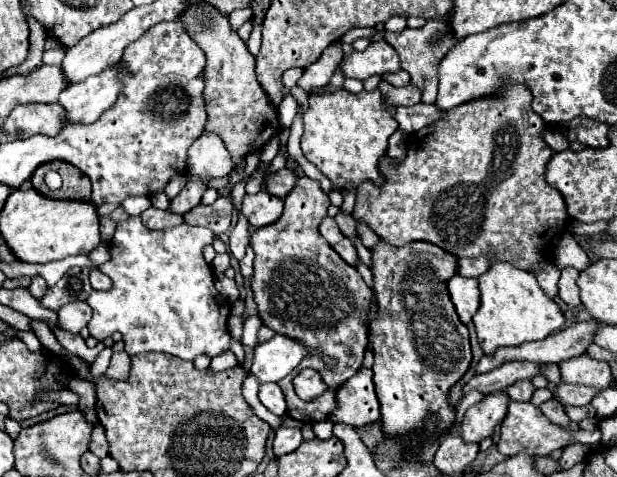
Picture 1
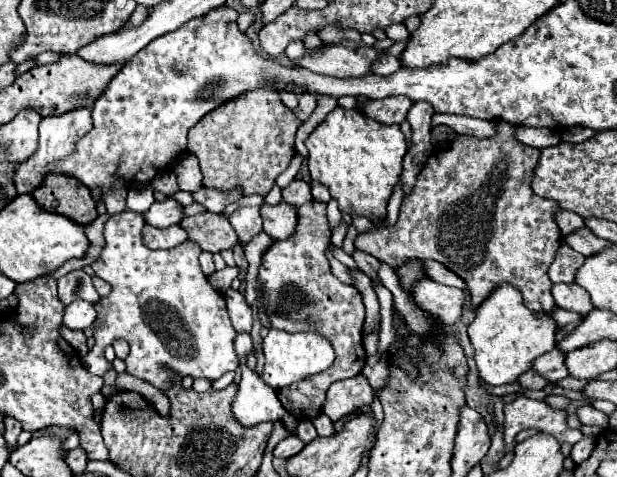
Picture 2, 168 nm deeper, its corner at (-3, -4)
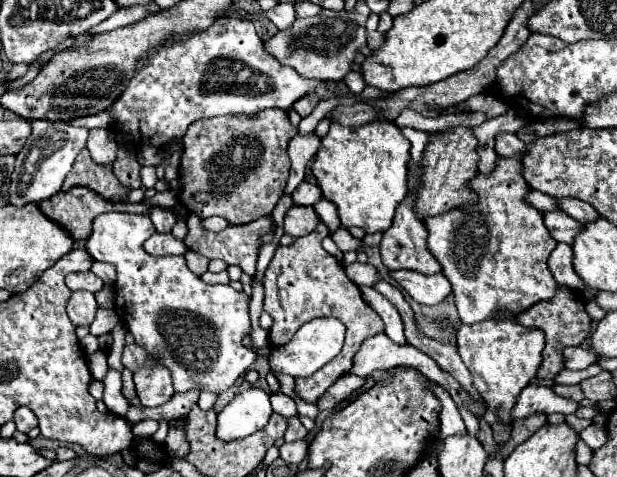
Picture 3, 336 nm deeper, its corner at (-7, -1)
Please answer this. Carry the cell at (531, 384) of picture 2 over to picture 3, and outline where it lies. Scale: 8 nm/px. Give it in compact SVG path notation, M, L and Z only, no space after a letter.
M560 287L558 295L552 301L540 301L538 305L532 305L530 309L522 311L516 317L518 323L526 327L538 327L546 333L546 347L544 347L544 359L538 369L540 379L554 379L562 369L562 349L568 345L580 345L590 333L590 317L584 311L584 303L580 301L580 295L568 287Z

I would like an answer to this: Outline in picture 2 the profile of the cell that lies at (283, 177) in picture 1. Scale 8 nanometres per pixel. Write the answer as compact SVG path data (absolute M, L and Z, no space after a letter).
M292 180L292 184L288 188L282 190L282 200L286 204L292 204L292 206L302 206L306 202L312 200L312 194L310 194L310 184L302 182L302 180Z

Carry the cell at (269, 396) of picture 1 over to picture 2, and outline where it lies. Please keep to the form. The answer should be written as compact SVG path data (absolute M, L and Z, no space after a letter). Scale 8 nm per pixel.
M248 366L242 368L242 380L232 402L232 418L242 426L256 426L262 422L280 420L286 414L274 388L266 386L258 374Z

